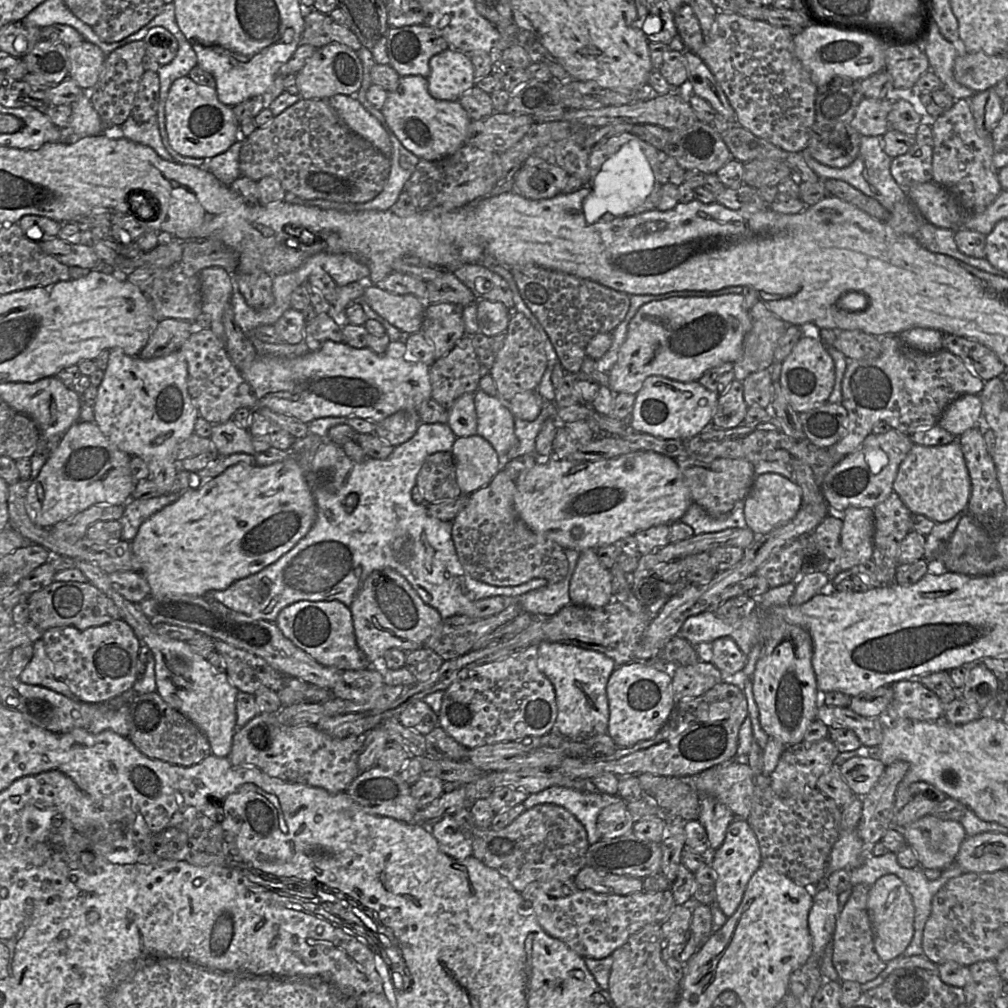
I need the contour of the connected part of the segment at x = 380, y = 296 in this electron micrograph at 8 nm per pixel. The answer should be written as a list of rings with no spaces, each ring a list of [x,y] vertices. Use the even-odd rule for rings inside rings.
[[[366,285],[362,298],[378,315],[404,334],[410,335],[421,331],[426,307],[414,295],[396,295],[378,285]]]

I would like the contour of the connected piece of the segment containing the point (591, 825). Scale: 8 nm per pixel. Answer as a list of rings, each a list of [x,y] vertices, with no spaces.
[[[552,786],[538,793],[529,794],[523,802],[526,809],[538,804],[555,804],[573,814],[583,825],[589,844],[597,842],[601,837],[597,830],[597,817],[607,805],[622,801],[619,796],[594,791],[579,791],[575,789]]]

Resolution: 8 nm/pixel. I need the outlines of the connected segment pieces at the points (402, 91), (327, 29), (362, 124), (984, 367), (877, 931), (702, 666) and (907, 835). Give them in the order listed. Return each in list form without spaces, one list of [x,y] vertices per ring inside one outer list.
[[[418,75],[400,77],[397,89],[388,92],[381,112],[401,144],[427,161],[440,160],[463,146],[471,123],[459,101],[433,98],[428,91],[427,78]]]
[[[306,9],[301,43],[317,49],[332,42],[345,44],[356,52],[362,47],[357,36],[348,26],[336,23],[329,14]]]
[[[337,94],[328,99],[343,122],[356,134],[371,142],[387,157],[392,155],[392,144],[386,130],[355,96]]]
[[[945,335],[943,349],[957,356],[983,381],[1001,377],[1007,369],[991,349],[966,337]]]
[[[894,874],[880,877],[868,894],[868,913],[872,926],[874,949],[887,963],[899,957],[910,944],[914,934],[914,906],[904,882]]]
[[[698,660],[695,664],[664,663],[664,672],[671,676],[675,700],[704,694],[723,682],[720,671],[711,663]]]
[[[932,815],[923,816],[900,829],[908,845],[915,851],[919,865],[923,869],[944,871],[950,867],[955,862],[961,843],[967,837],[960,822],[941,820]]]

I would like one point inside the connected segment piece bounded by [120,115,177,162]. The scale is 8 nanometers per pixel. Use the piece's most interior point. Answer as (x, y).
(147, 133)

